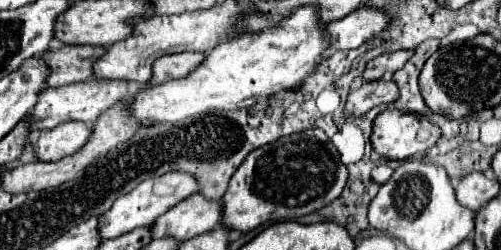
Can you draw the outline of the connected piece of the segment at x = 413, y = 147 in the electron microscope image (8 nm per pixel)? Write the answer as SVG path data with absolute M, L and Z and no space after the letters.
M386 109L374 119L370 143L372 151L388 161L402 161L412 155L422 155L440 137L440 129L432 123L422 123L422 117Z

